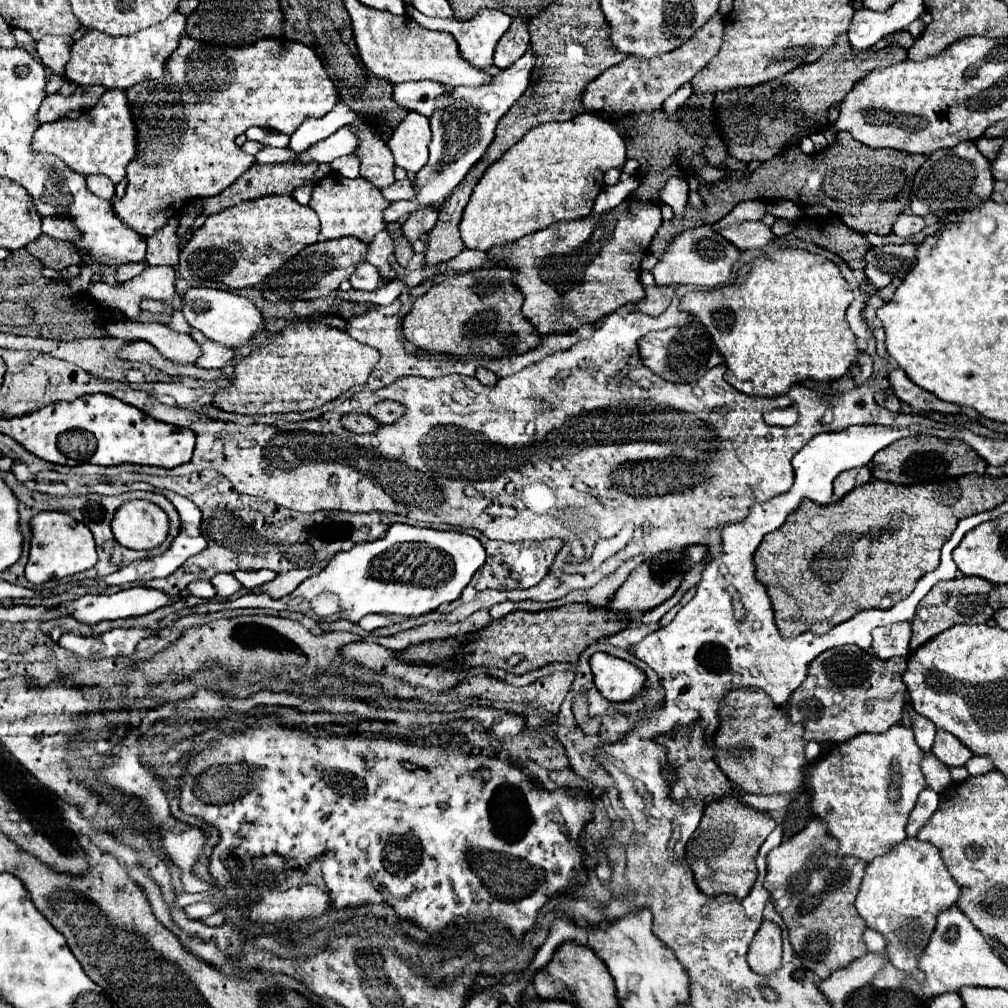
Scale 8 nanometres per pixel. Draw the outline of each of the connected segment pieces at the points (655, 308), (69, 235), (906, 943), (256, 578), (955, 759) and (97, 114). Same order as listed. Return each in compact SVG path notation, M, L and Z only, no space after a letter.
M655 284L655 286L649 286L645 290L645 294L647 296L637 304L637 310L645 312L649 316L657 316L671 304L671 300L675 296L675 288L673 286L657 286Z
M45 218L43 234L49 234L57 240L69 240L69 242L75 242L79 238L79 234L75 234L75 226L71 226L71 222L67 222L65 218Z
M907 838L887 856L879 856L867 864L855 908L865 918L869 928L883 934L889 950L889 962L909 974L903 982L903 988L913 992L917 998L923 998L923 972L919 972L917 958L929 944L937 914L945 908L951 908L957 898L959 886L955 886L955 880L947 874L947 868L943 868L939 850L935 850L935 846L929 842Z
M261 569L258 571L235 570L233 576L239 580L239 584L241 584L243 588L249 588L249 590L251 590L251 588L259 587L273 580L277 574L268 569Z
M937 730L933 742L933 754L945 766L965 766L965 762L973 756L973 752L965 744L961 744L959 738L955 738L951 732L945 730Z
M107 90L101 100L93 108L81 112L81 116L61 118L39 126L33 134L31 148L37 154L59 156L67 168L81 176L103 174L119 184L125 178L127 164L137 154L137 128L127 94L123 90Z

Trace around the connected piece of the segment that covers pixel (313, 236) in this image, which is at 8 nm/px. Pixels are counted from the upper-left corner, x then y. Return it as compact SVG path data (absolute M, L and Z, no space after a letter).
M267 196L213 214L195 230L181 250L179 274L191 282L223 282L229 288L249 288L259 284L273 270L305 246L319 240L319 218L291 196Z

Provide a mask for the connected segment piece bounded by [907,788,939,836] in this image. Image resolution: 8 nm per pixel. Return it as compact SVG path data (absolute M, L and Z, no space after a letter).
M925 788L919 794L919 800L909 816L909 824L907 824L907 834L909 836L917 836L917 832L927 824L927 820L931 818L931 814L937 810L939 806L939 794L933 792L931 788Z

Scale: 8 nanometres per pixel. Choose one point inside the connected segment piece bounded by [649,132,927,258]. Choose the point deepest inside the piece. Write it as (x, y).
(867, 189)

